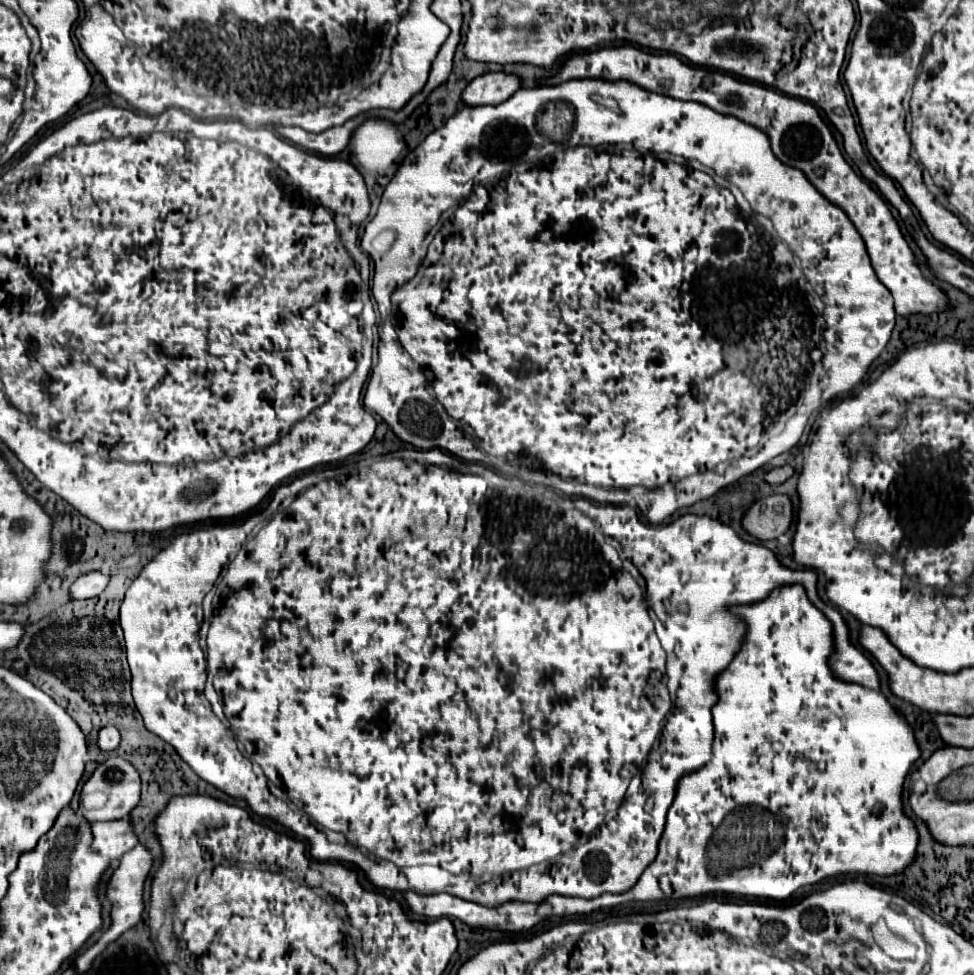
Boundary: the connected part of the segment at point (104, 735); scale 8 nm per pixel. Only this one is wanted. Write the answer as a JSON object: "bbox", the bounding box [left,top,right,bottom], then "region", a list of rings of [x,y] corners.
{"bbox":[98,725,120,751],"region":[[[112,725],[104,727],[104,729],[98,733],[98,747],[100,747],[102,751],[114,751],[114,749],[118,749],[118,745],[120,745],[120,733],[118,733],[118,729],[114,729]]]}

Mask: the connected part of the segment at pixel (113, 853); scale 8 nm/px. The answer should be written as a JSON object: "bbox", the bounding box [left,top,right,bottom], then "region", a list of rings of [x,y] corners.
{"bbox":[92,817,138,859],"region":[[[128,817],[122,821],[92,823],[92,833],[94,833],[92,847],[110,859],[120,859],[126,851],[138,845],[134,823]]]}

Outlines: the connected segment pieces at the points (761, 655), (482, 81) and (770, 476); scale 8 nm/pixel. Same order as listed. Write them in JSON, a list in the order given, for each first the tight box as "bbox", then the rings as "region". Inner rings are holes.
[{"bbox":[624,585,920,901],"region":[[[784,585],[784,589],[774,589],[770,597],[764,597],[762,601],[754,605],[734,605],[730,609],[736,613],[740,621],[746,623],[746,633],[740,645],[740,651],[734,655],[730,665],[716,677],[715,690],[718,694],[718,702],[712,708],[714,741],[712,759],[700,769],[690,775],[684,775],[676,785],[676,797],[667,813],[664,832],[660,839],[660,849],[656,859],[644,869],[642,877],[636,883],[634,897],[632,891],[624,893],[626,901],[656,901],[664,899],[664,893],[660,889],[660,877],[670,877],[672,883],[672,897],[694,897],[704,895],[710,891],[722,891],[722,893],[734,893],[734,895],[748,895],[748,897],[768,897],[768,899],[788,899],[796,889],[802,885],[814,885],[826,877],[844,875],[844,873],[862,873],[862,875],[880,875],[890,877],[898,875],[914,861],[916,849],[918,849],[918,829],[914,821],[904,813],[902,805],[902,791],[904,791],[904,779],[908,777],[912,765],[920,759],[918,743],[912,735],[910,723],[906,717],[878,691],[866,689],[856,683],[846,683],[838,679],[832,673],[830,655],[834,655],[834,631],[830,625],[830,619],[810,605],[810,599],[806,597],[806,589],[802,585]],[[822,715],[828,715],[824,723],[818,719]]]},{"bbox":[462,71,522,107],"region":[[[506,71],[484,73],[474,81],[470,81],[470,85],[464,89],[462,101],[472,107],[486,103],[502,103],[518,87],[522,87],[522,79],[514,73],[506,73]]]},{"bbox":[766,465,794,483],"region":[[[784,465],[784,467],[776,467],[772,471],[766,473],[766,481],[768,483],[784,483],[786,479],[790,479],[794,475],[794,467]]]}]

